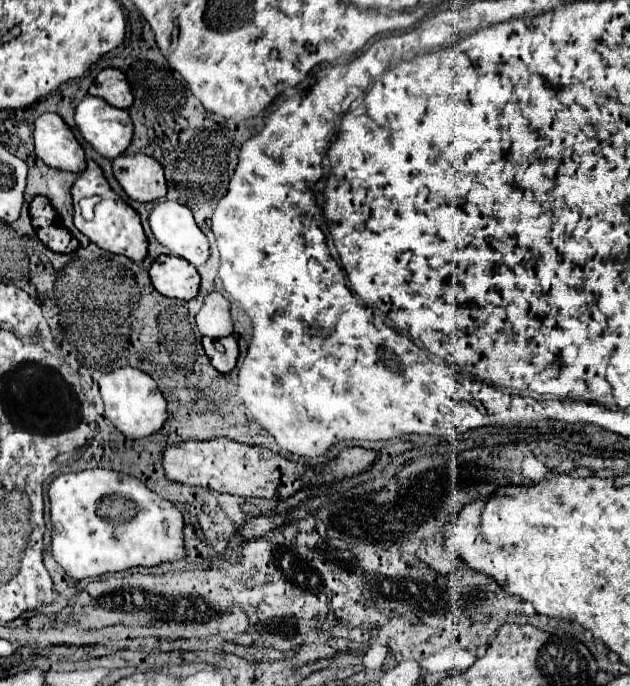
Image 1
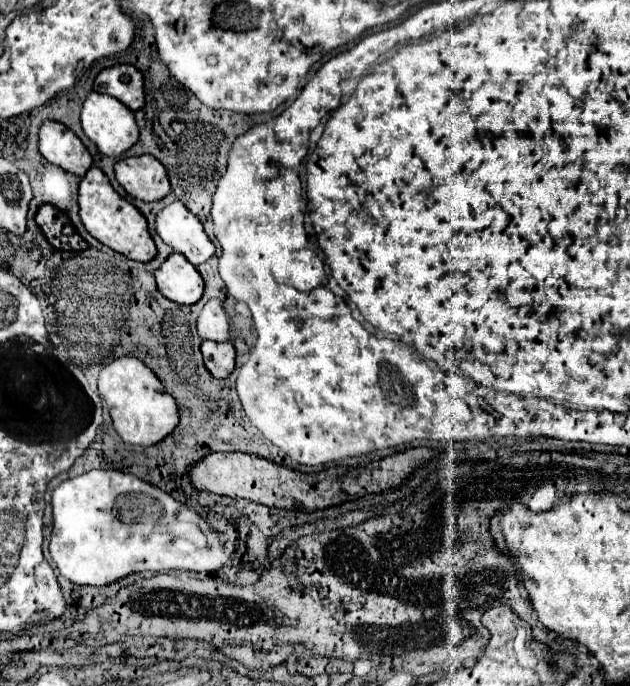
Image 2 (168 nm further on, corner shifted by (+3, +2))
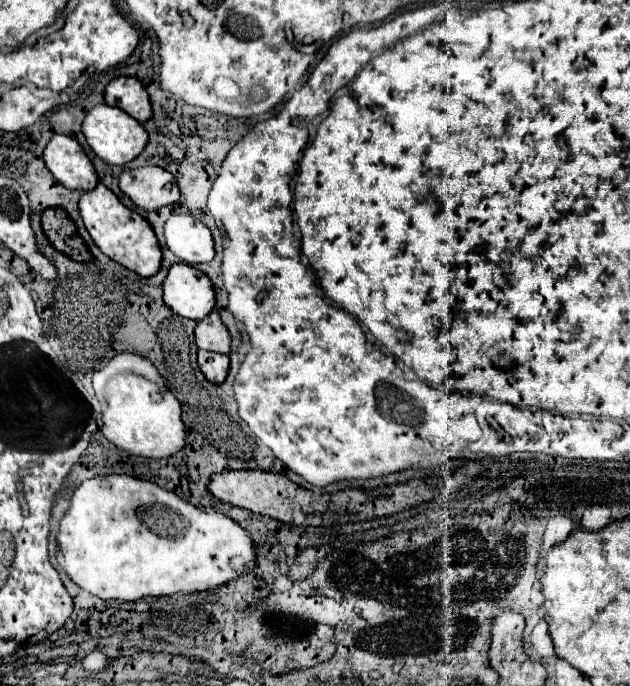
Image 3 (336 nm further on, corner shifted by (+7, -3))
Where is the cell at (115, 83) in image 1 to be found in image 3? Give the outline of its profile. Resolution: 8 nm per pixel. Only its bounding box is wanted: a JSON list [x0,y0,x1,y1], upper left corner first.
[104,76,152,122]

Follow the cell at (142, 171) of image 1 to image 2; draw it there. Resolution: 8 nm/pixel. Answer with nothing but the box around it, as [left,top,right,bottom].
[114,155,170,203]

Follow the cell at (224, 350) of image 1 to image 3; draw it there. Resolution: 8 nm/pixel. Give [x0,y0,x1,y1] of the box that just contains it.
[198,350,228,384]

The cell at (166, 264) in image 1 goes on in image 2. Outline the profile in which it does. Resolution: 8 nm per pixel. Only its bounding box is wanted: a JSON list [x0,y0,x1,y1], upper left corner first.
[154,253,204,305]

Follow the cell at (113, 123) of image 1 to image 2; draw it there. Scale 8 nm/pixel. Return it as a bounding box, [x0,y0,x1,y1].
[82,91,140,157]

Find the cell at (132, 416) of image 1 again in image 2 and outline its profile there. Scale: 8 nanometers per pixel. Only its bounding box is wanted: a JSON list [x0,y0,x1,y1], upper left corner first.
[98,355,180,447]

